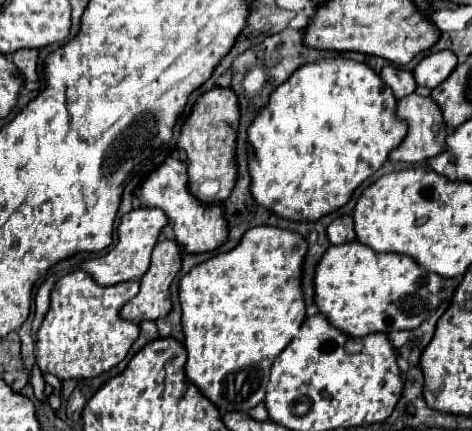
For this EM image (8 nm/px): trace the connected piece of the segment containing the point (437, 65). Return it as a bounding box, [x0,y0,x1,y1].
[414,50,456,88]

